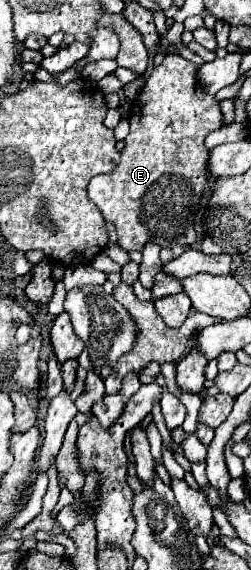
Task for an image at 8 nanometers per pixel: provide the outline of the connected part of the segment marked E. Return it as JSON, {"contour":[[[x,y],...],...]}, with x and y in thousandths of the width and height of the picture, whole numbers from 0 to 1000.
{"contour":[[[665,95],[657,105],[610,119],[554,168],[538,172],[514,193],[522,232],[498,242],[498,260],[482,263],[482,284],[434,305],[394,305],[355,319],[355,347],[402,368],[410,382],[450,389],[466,400],[466,428],[506,442],[562,442],[586,425],[618,425],[641,435],[681,435],[697,428],[761,432],[777,425],[769,382],[809,330],[825,326],[825,277],[833,263],[809,256],[809,246],[833,232],[888,221],[888,200],[873,179],[817,165],[801,147],[777,137],[793,123],[785,112],[737,105],[713,95]]]}

